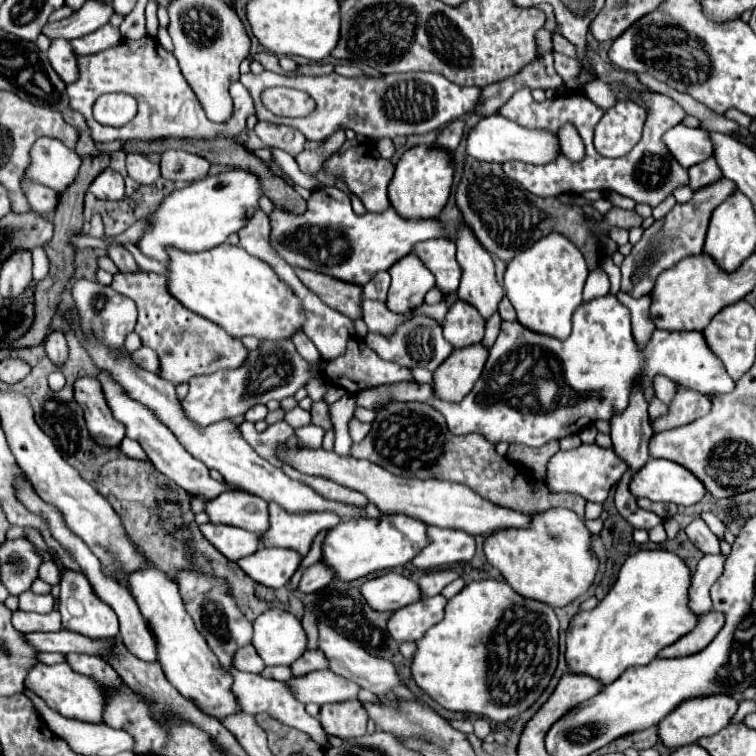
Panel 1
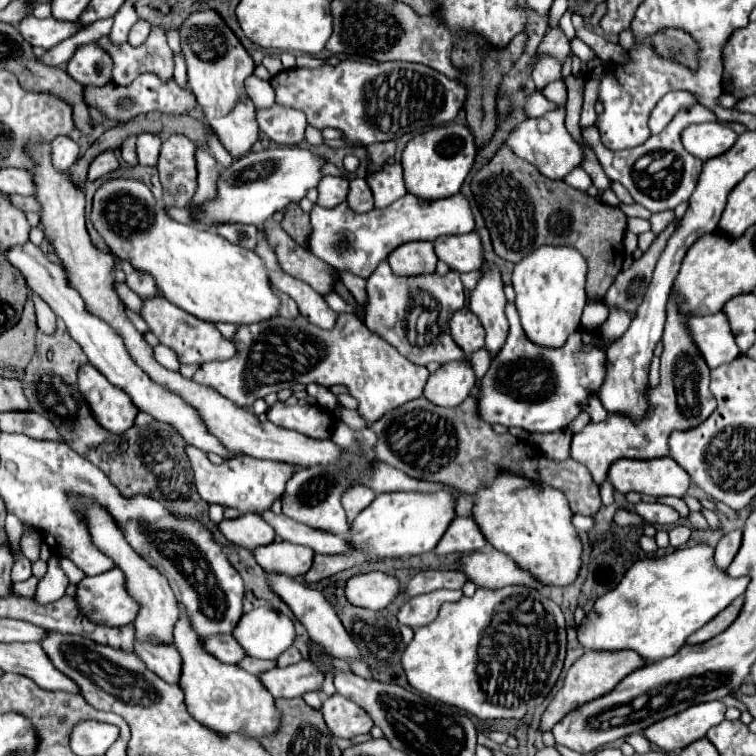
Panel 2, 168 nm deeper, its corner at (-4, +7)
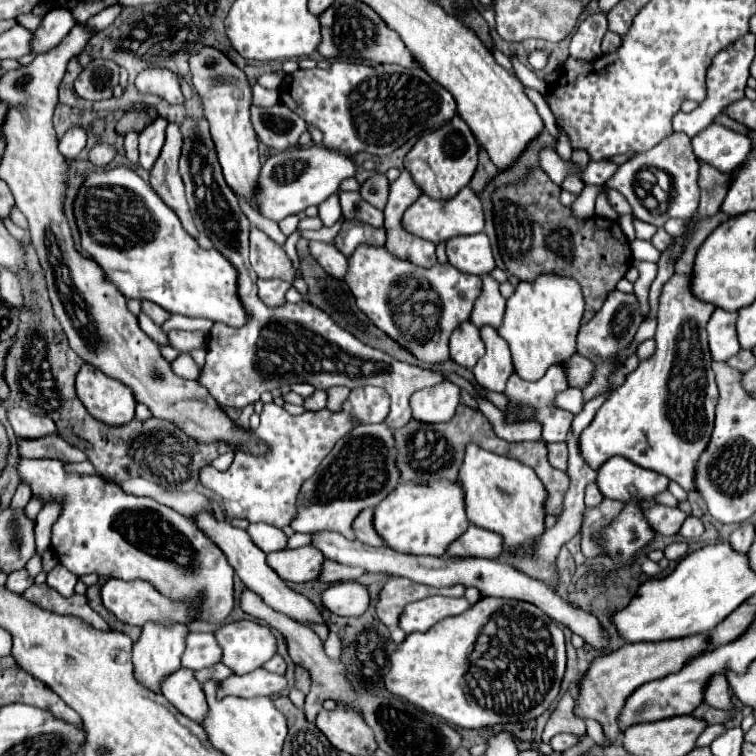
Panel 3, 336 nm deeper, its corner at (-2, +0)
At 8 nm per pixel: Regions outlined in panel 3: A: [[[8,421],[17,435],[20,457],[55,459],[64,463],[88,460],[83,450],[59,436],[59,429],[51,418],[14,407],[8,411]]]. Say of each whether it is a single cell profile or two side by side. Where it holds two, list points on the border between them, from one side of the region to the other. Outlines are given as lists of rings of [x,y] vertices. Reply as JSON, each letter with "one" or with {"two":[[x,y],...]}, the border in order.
{"A":{"two":[[58,436],[56,434],[48,434],[37,439],[18,439]]}}

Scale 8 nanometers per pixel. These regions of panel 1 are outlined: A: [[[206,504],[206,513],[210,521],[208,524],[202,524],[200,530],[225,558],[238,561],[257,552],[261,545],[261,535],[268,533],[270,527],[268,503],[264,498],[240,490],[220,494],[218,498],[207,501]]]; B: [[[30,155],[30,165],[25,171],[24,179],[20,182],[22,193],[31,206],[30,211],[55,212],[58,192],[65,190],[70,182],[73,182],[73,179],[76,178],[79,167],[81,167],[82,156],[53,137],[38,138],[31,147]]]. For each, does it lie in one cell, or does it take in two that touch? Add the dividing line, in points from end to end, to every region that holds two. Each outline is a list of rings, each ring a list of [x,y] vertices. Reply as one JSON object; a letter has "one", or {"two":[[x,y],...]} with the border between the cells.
{"A":{"two":[[210,521],[213,523],[236,525],[253,531],[260,536]]},"B":{"two":[[24,179],[30,178],[33,181],[43,183],[57,193]]}}

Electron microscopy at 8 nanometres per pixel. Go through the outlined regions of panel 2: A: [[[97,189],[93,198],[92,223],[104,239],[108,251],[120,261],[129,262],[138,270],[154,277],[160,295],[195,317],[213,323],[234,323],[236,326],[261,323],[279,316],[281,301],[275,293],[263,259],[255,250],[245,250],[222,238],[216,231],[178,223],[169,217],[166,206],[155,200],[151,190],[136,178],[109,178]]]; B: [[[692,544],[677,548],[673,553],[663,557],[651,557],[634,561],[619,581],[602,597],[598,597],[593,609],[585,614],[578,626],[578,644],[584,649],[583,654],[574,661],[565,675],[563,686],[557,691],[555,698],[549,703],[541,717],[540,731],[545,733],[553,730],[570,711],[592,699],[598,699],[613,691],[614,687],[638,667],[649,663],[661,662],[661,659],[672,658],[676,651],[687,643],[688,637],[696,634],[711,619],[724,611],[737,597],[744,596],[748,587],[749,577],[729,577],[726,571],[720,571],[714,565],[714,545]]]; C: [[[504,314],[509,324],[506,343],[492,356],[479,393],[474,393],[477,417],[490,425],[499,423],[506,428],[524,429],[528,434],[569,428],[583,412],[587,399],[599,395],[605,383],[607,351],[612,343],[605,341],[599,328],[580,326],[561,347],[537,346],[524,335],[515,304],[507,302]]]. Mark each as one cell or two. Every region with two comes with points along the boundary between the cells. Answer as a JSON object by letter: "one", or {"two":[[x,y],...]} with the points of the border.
{"A":"one","B":{"two":[[584,650],[632,650],[646,663]]},"C":"one"}

